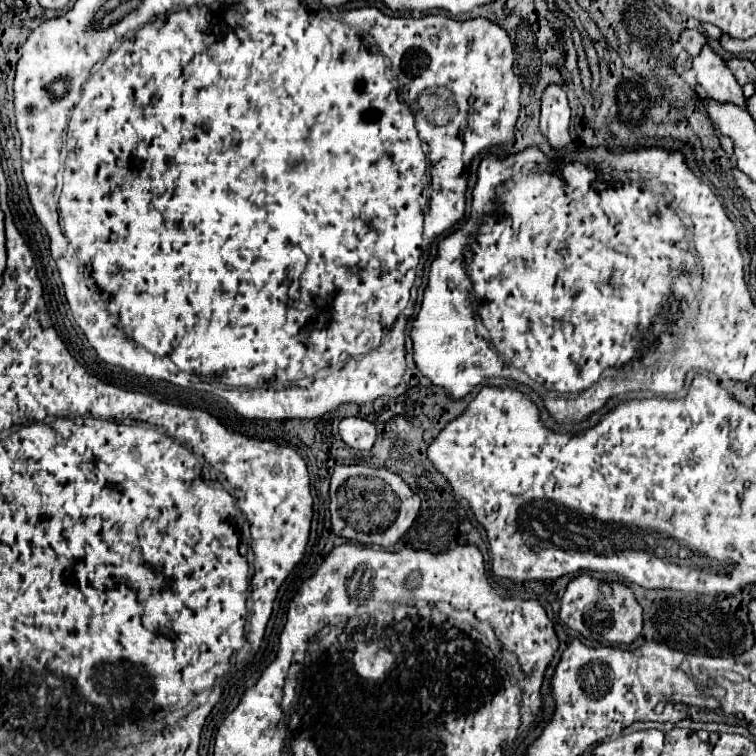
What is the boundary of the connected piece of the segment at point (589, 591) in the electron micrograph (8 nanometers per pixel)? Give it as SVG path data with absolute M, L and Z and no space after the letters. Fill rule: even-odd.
M581 574L567 584L567 590L561 598L559 618L565 626L573 628L595 646L633 644L643 630L643 610L633 592L623 584L601 582L587 574Z

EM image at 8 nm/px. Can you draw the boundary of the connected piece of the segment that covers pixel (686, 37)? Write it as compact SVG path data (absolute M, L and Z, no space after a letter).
M683 30L683 32L679 34L679 44L683 46L683 50L687 50L687 52L693 56L693 54L697 54L697 50L705 44L705 38L703 38L703 34L697 32L697 30Z

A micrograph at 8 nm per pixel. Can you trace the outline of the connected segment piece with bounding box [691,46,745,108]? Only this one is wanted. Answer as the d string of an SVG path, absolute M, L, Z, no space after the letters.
M703 46L699 56L693 58L691 70L695 72L697 84L719 102L731 102L745 108L743 90L733 78L731 70L725 66L721 56L717 56L709 46Z

